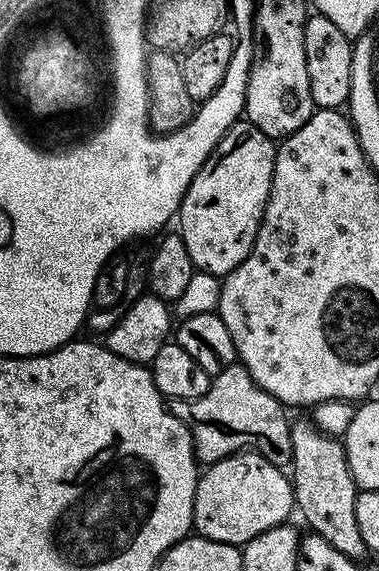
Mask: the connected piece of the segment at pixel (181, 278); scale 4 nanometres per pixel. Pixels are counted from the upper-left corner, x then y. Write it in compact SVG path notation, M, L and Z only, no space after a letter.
M173 231L173 233L166 232L161 242L157 245L157 254L154 255L153 261L148 262L149 276L148 276L148 292L141 296L141 298L130 304L123 312L118 316L117 324L112 329L108 330L104 334L103 343L110 349L115 355L119 355L119 359L127 359L131 363L136 365L143 365L146 367L152 366L155 355L159 355L159 350L164 345L170 344L171 334L175 329L175 317L169 314L169 309L165 306L165 301L173 301L173 303L180 302L183 291L187 288L187 283L190 282L195 270L191 263L191 255L187 255L187 243L183 243L180 232Z

